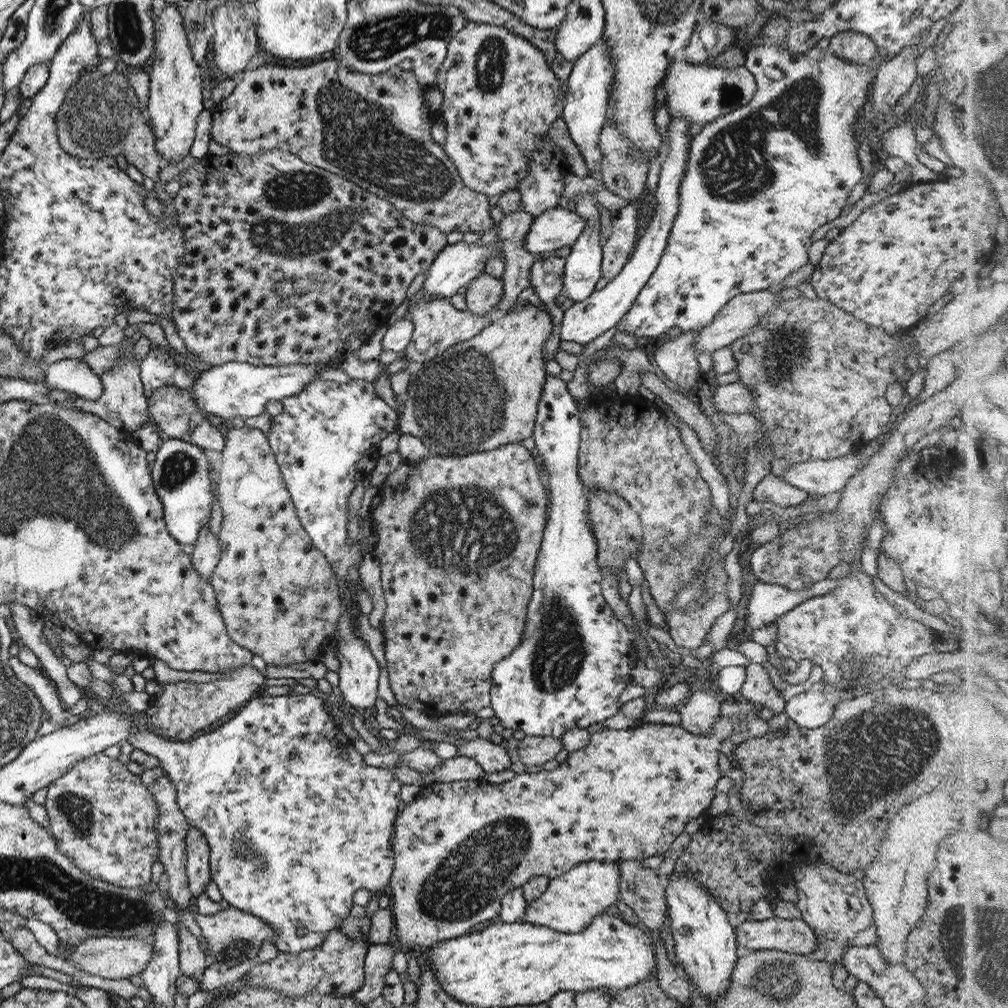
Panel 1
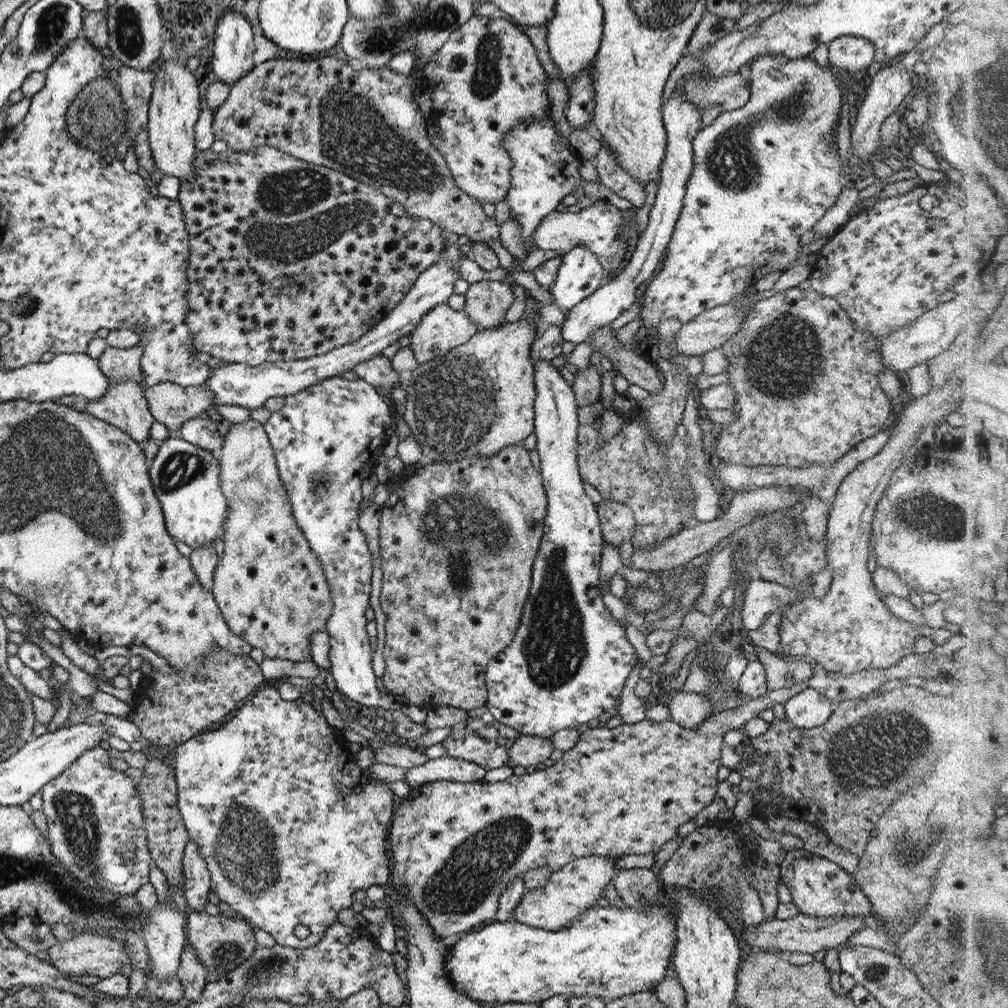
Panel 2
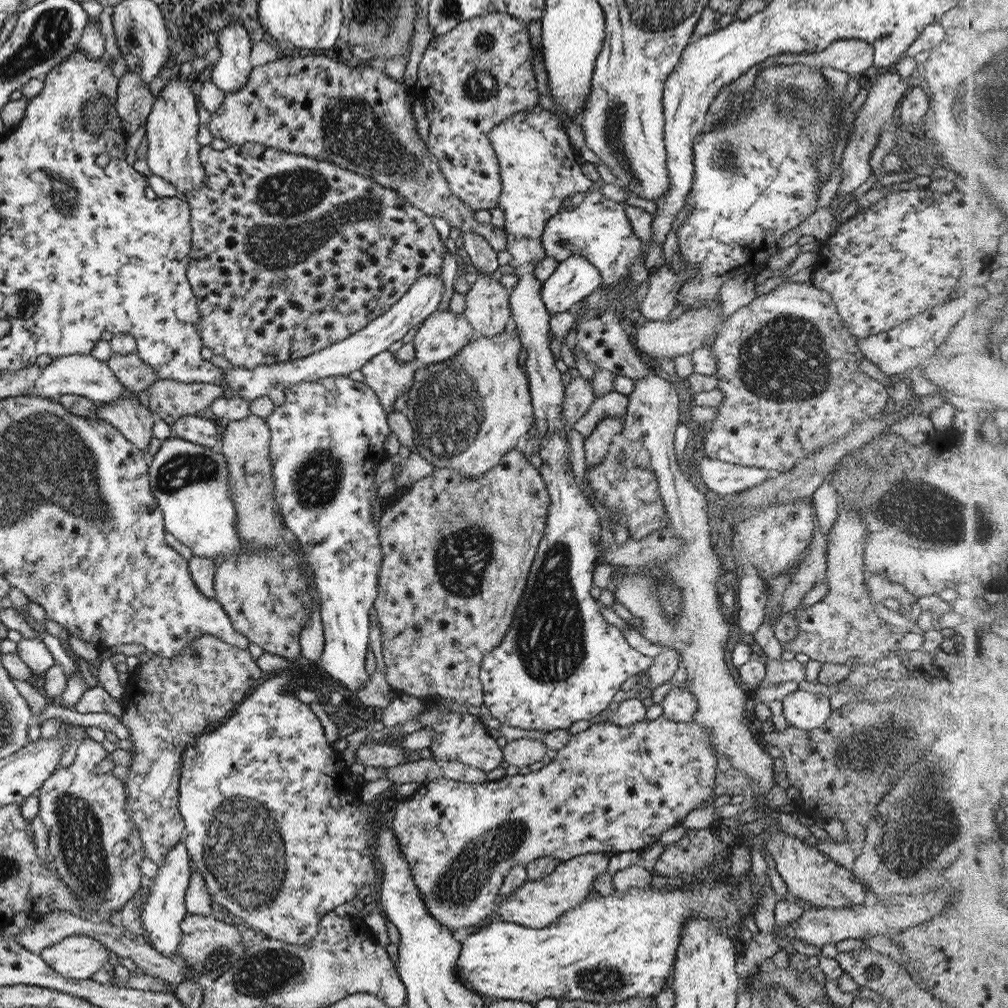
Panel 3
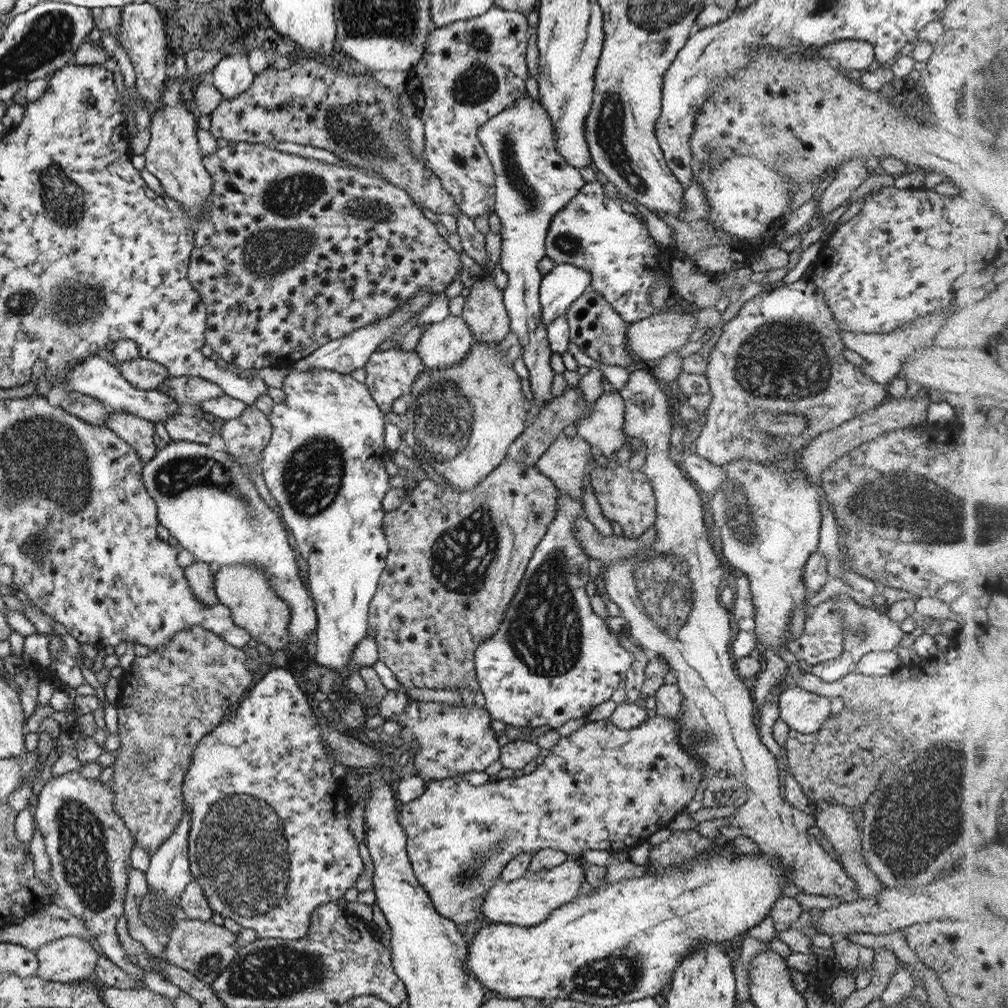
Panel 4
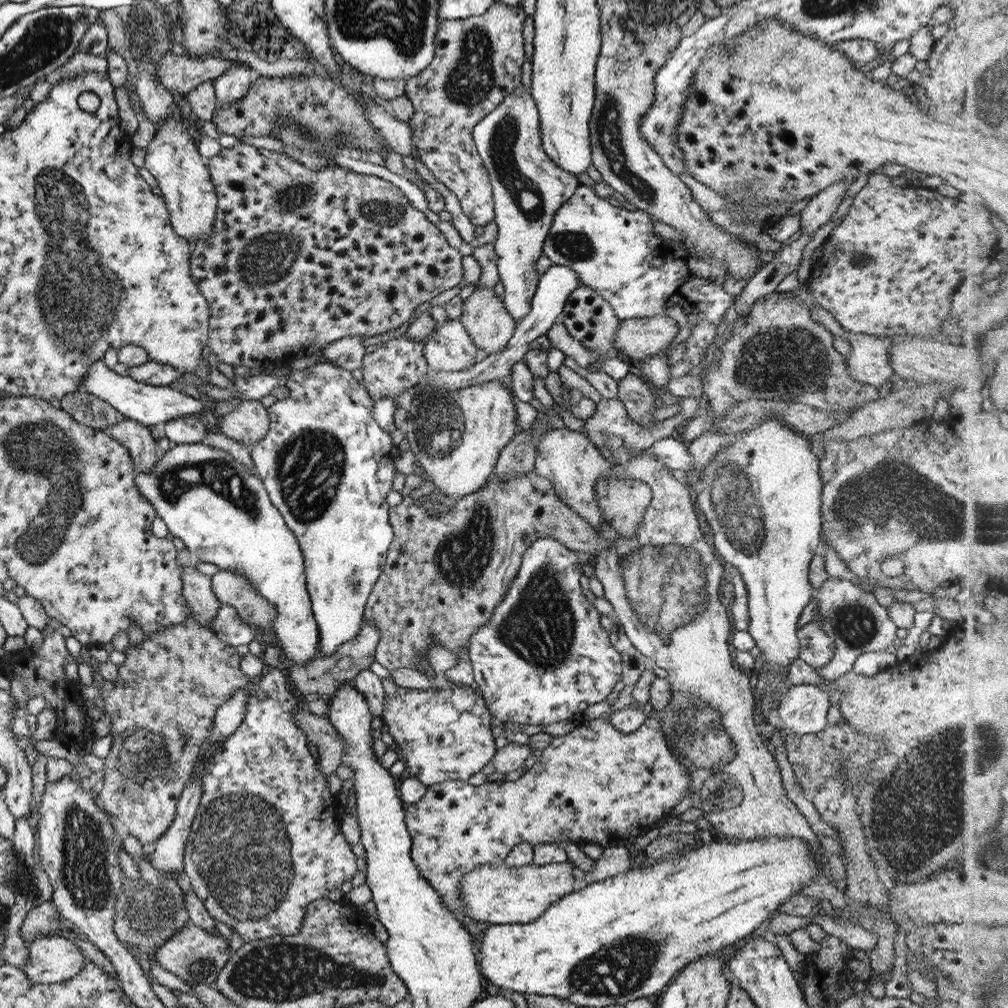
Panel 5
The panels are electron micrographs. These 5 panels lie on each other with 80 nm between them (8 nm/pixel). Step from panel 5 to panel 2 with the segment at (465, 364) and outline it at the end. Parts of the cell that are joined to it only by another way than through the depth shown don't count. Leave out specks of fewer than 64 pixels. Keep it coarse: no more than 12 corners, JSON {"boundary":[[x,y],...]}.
{"boundary":[[445,304],[424,312],[409,333],[418,363],[443,356],[478,331]]}

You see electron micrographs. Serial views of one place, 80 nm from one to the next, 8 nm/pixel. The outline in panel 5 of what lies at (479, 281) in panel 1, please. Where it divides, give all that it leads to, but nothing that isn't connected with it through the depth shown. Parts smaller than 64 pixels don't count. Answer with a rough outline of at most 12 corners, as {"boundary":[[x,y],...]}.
{"boundary":[[477,287],[458,318],[487,354],[503,350],[515,322],[494,288]]}

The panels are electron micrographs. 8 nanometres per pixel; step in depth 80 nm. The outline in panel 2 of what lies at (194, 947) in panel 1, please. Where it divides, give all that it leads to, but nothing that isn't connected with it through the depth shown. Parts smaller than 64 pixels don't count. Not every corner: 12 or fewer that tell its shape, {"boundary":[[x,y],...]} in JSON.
{"boundary":[[184,943],[175,974],[181,1001],[196,1001],[206,985],[205,967]]}

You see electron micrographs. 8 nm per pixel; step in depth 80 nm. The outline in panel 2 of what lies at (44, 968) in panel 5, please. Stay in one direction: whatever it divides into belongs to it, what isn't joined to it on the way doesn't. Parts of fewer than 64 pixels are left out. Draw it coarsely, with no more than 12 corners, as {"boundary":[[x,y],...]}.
{"boundary":[[82,932],[46,948],[61,974],[127,973],[121,941]]}

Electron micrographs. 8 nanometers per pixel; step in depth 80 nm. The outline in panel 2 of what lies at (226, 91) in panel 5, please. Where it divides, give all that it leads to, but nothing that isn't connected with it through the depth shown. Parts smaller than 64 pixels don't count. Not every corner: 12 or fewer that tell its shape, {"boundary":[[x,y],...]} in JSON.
{"boundary":[[245,16],[216,18],[211,68],[231,85],[251,70]]}

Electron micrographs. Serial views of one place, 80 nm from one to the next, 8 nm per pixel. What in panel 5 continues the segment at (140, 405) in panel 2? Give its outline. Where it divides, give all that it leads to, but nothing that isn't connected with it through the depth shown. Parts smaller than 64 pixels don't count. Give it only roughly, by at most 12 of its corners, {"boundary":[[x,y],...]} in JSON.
{"boundary":[[123,418],[105,430],[127,447],[134,474],[147,474],[160,451],[145,425]]}

